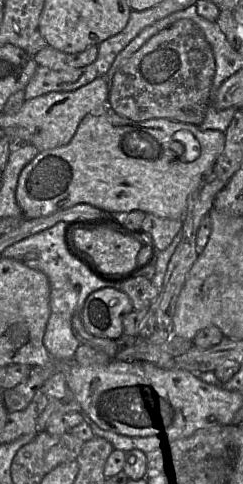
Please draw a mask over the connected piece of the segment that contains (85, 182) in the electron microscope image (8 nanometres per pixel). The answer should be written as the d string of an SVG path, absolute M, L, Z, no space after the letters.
M106 107L85 116L67 145L39 153L23 168L18 178L16 201L25 219L46 217L78 204L88 204L103 212L142 211L182 220L188 197L210 173L224 146L225 132L219 130L201 130L193 124L163 118L136 122Z

